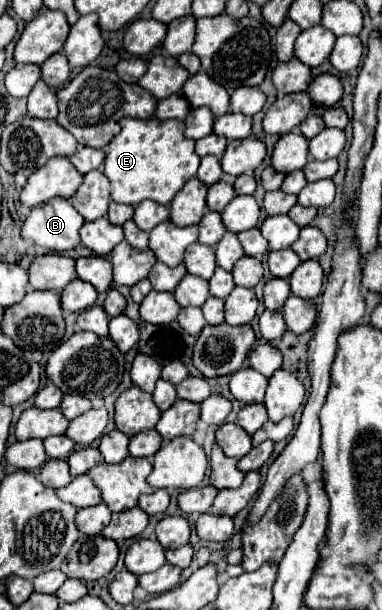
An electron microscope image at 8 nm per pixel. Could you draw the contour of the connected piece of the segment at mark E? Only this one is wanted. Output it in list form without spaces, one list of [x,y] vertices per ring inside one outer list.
[[[123,118],[121,132],[107,144],[103,174],[111,182],[111,198],[117,204],[137,206],[143,200],[169,204],[183,184],[197,174],[199,156],[195,154],[195,140],[183,136],[185,124],[181,120],[139,120]]]

